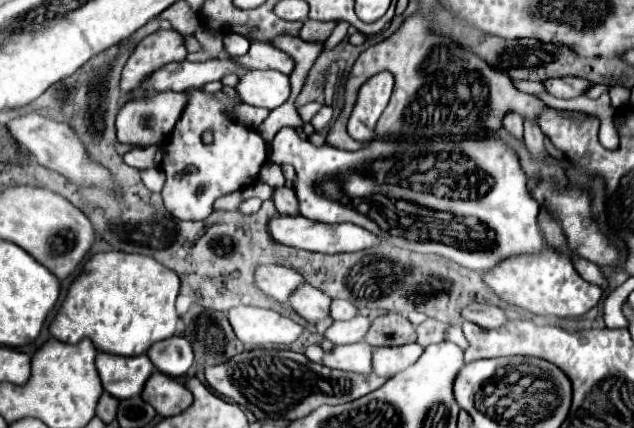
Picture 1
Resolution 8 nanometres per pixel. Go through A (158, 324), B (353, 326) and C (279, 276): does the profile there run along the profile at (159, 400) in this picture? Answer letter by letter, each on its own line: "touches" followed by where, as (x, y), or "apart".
A: apart
B: apart
C: apart

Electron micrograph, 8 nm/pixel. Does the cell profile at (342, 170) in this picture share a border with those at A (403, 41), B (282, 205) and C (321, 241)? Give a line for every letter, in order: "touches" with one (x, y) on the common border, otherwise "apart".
A: touches (412, 138)
B: touches (297, 200)
C: touches (341, 222)

